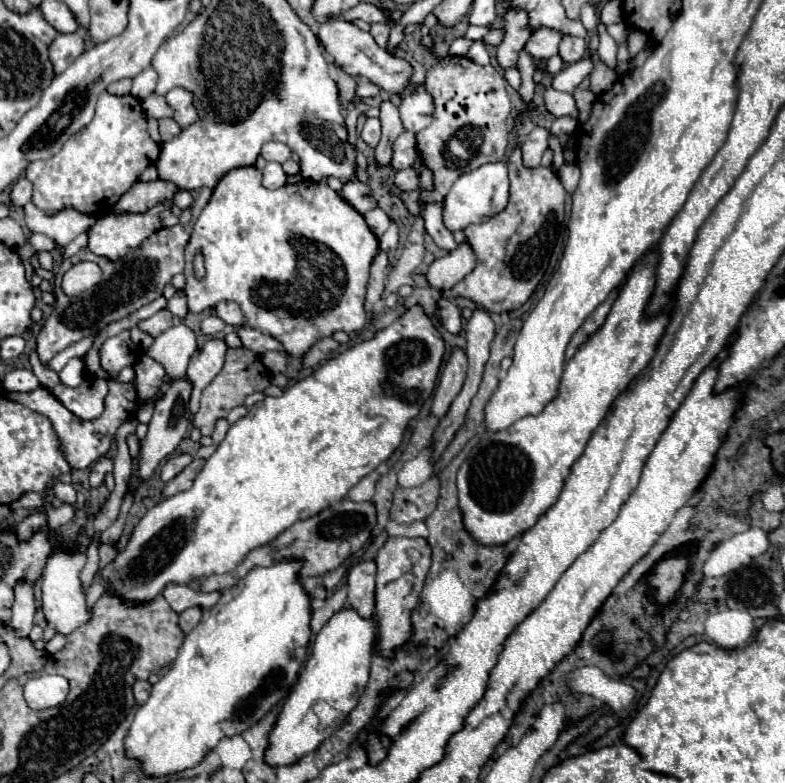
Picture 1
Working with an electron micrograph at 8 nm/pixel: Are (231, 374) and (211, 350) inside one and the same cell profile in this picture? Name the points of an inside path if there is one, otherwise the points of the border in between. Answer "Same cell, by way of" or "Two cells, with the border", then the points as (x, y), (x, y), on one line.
Two cells, with the border (192, 415), (199, 411), (200, 397), (203, 390), (223, 369), (228, 348)

